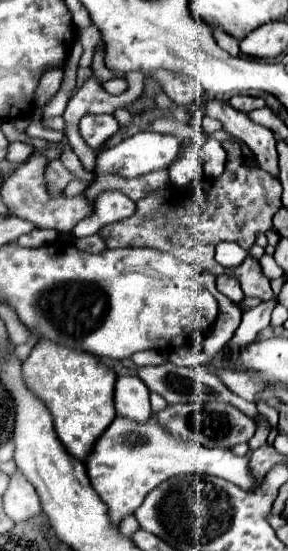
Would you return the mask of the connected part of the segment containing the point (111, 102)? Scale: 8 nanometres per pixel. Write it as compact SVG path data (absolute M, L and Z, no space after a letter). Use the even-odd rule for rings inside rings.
M139 71L127 72L127 74L125 74L125 80L129 82L130 86L127 91L119 96L113 96L103 90L102 84L99 83L96 78L89 78L89 80L75 92L75 96L73 96L73 98L69 100L69 104L67 104L67 110L65 110L65 114L63 114L63 118L65 118L65 136L69 138L69 144L71 144L73 152L79 156L79 160L83 160L83 166L85 166L87 170L93 170L93 168L95 168L95 152L93 152L93 150L85 144L85 140L81 138L81 134L79 134L79 130L77 130L79 120L81 120L83 114L113 114L117 108L125 107L141 96L145 85L143 74Z

